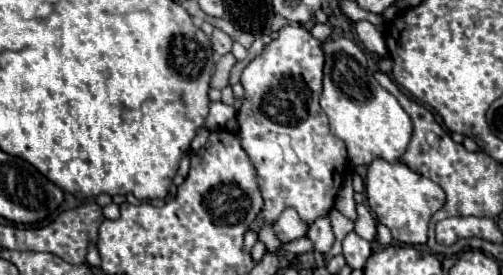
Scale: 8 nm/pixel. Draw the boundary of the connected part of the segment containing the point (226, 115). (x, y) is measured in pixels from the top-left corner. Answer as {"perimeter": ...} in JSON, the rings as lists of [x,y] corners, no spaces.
{"perimeter":[[[220,100],[220,102],[212,102],[212,104],[210,104],[210,114],[208,114],[208,118],[206,118],[204,124],[206,124],[210,130],[222,130],[224,124],[226,124],[226,120],[230,120],[230,118],[234,118],[234,116],[236,116],[234,106],[224,104],[222,100]]]}

